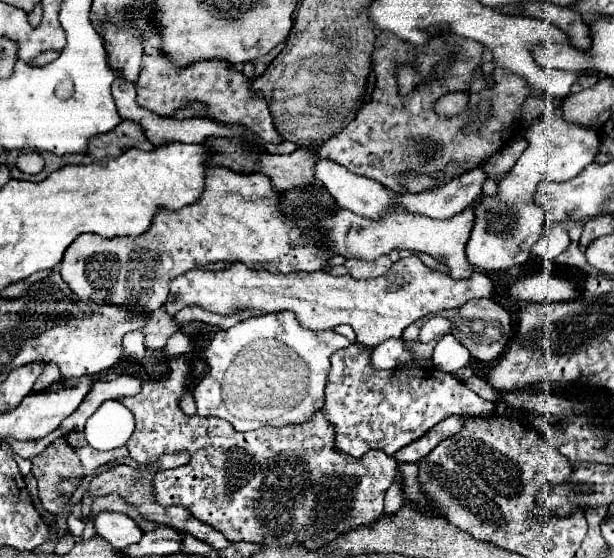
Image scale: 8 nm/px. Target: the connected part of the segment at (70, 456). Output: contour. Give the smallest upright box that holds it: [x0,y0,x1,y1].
[32,437,84,539]

